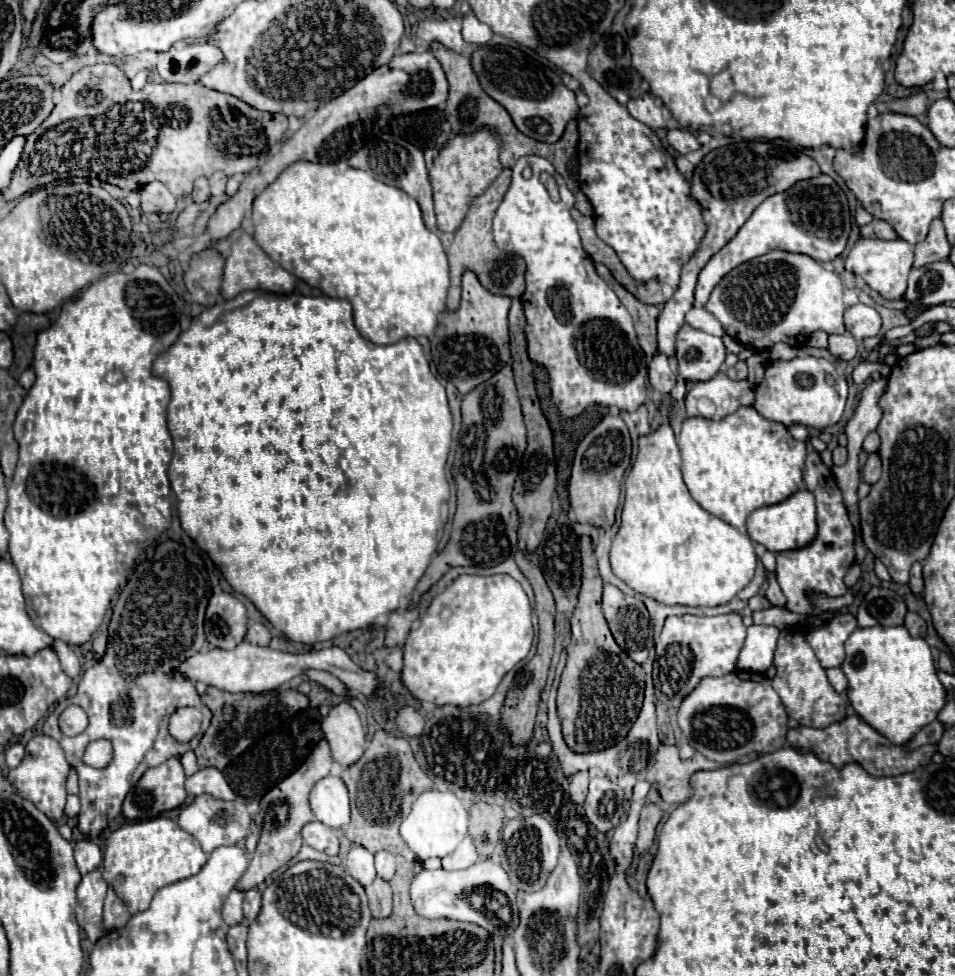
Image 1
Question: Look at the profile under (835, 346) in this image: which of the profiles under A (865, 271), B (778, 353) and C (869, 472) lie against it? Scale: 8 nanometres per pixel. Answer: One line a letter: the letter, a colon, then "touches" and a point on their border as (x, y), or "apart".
A: apart
B: apart
C: apart

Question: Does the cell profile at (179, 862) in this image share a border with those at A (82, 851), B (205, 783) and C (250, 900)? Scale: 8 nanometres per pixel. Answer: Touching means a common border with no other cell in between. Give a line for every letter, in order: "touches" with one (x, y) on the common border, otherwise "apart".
A: touches (102, 857)
B: apart
C: apart

